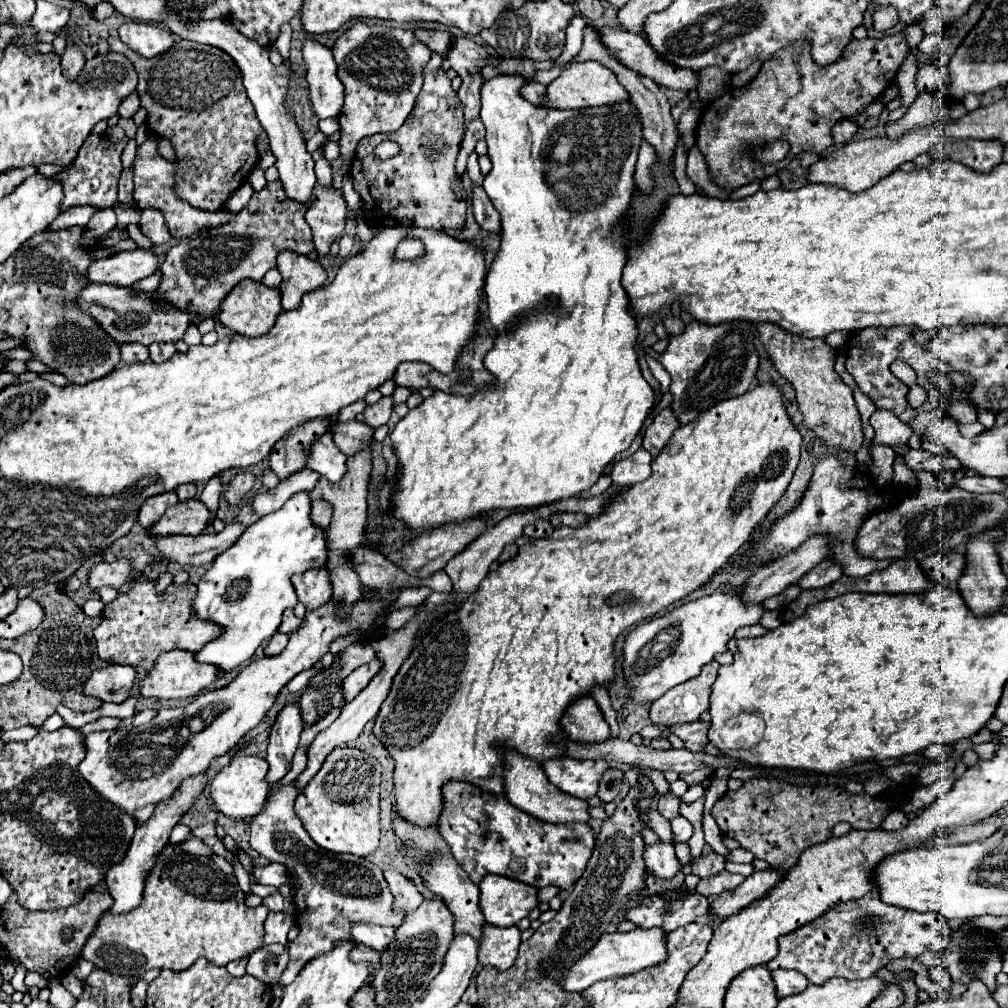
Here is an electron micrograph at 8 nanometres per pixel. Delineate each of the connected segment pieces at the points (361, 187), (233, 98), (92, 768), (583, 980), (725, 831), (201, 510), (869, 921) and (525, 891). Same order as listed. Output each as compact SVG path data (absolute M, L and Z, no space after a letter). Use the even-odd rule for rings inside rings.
M431 52L431 60L423 70L423 88L417 96L417 104L413 112L409 114L409 120L393 132L393 136L381 136L373 134L359 142L355 158L351 162L351 178L355 184L355 190L361 196L363 202L363 216L375 224L375 226L423 226L423 228L461 228L467 214L467 194L463 190L461 180L455 176L455 158L459 154L461 146L461 132L463 132L463 108L457 100L457 92L451 88L451 80L441 70L443 56L437 56L437 52ZM383 140L393 140L401 146L401 152L395 158L379 160L375 156L375 148Z
M109 37L111 52L123 52L135 64L139 74L137 94L141 98L143 108L147 110L147 128L163 138L169 138L175 146L177 160L183 160L183 172L177 170L177 192L183 200L193 204L195 208L205 210L219 210L227 198L247 182L251 170L259 162L257 138L261 136L263 128L255 116L255 108L251 100L245 96L245 88L241 84L241 70L237 68L235 60L213 46L193 44L189 40L177 40L167 52L155 58L141 58L131 52L119 37Z
M373 594L367 600L363 598L353 606L347 620L337 618L337 606L333 602L307 612L303 626L289 636L289 644L279 656L253 660L227 686L197 696L189 706L141 710L121 720L117 730L89 734L85 738L87 756L79 764L79 774L99 796L129 814L147 804L169 800L169 796L177 794L183 780L205 772L217 756L235 748L237 742L265 718L281 688L329 652L329 644L335 638L347 636L357 628L367 630L395 598L395 594L391 594L391 598L381 598L381 594Z
M637 928L637 930L631 930L627 934L623 934L623 932L603 934L601 940L597 940L597 944L585 956L581 956L569 968L569 972L565 972L565 976L561 980L561 986L569 992L583 992L585 988L589 988L589 984L609 980L609 978L629 976L629 974L635 974L639 970L661 964L667 958L669 958L667 932L661 932L661 928L657 928L657 930Z
M751 778L745 780L743 786L735 792L727 790L721 800L715 802L711 814L721 828L723 836L729 836L741 844L741 848L753 852L755 858L765 860L773 868L783 868L785 872L791 870L801 852L813 844L821 844L831 838L831 830L837 822L849 822L853 828L859 830L877 830L891 810L889 798L873 798L869 794L849 794L841 786L793 786L781 780L767 780L767 778Z
M189 498L169 508L165 516L151 528L153 536L167 534L201 534L211 520L209 508L199 498Z
M877 890L869 892L867 896L859 900L849 900L843 904L833 906L827 910L823 916L815 918L813 922L785 934L779 938L779 954L767 962L767 968L773 972L777 968L787 968L787 970L797 970L807 976L811 984L825 984L827 980L841 976L841 978L869 978L877 970L885 968L891 960L897 958L917 958L923 952L941 952L951 940L951 928L945 918L937 916L937 912L915 912L915 910L905 910L897 908L891 904L885 904L879 896Z
M485 876L479 884L479 890L479 906L485 914L485 920L495 926L513 926L539 906L537 888L521 884L519 880L509 880L505 876Z

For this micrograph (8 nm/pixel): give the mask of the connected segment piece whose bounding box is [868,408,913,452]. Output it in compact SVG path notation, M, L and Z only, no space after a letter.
M877 408L873 412L873 416L869 418L869 424L873 426L875 430L875 438L871 440L868 450L875 444L889 444L889 446L907 446L909 444L909 438L913 436L913 428L901 420L897 420L897 416L893 416L893 412L887 412L887 410L881 410Z

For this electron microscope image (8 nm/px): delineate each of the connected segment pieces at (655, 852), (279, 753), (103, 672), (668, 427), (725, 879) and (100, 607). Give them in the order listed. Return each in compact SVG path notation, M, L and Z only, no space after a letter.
M655 844L655 846L645 846L645 856L643 856L649 872L659 878L659 880L671 880L679 870L681 864L675 856L673 844Z
M299 702L285 704L285 708L279 712L269 732L269 746L267 746L265 760L269 762L267 780L271 784L281 780L289 772L303 728L305 728L305 722L301 718Z
M109 664L91 674L91 678L85 682L85 694L103 702L121 704L131 694L135 678L137 672L133 666Z
M663 408L651 422L651 426L645 432L643 438L643 448L657 458L659 452L665 448L665 444L669 442L669 438L673 436L673 432L679 428L679 420L677 416L673 416L671 408Z
M725 870L725 872L717 874L717 876L707 878L707 880L699 880L697 892L703 894L703 896L707 896L707 898L711 898L713 894L721 894L721 892L725 892L725 890L737 888L739 884L743 884L743 880L745 880L745 878L743 878L741 874L729 874L729 872Z
M90 599L82 607L84 613L89 617L101 616L105 608L104 603L98 599Z

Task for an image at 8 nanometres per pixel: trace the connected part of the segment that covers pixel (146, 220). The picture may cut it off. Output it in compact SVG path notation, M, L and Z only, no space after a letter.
M147 208L141 212L141 222L139 222L139 228L143 230L143 234L155 244L155 246L161 246L165 242L169 242L167 238L167 224L163 220L163 216L159 216L161 212L153 210L153 208Z

